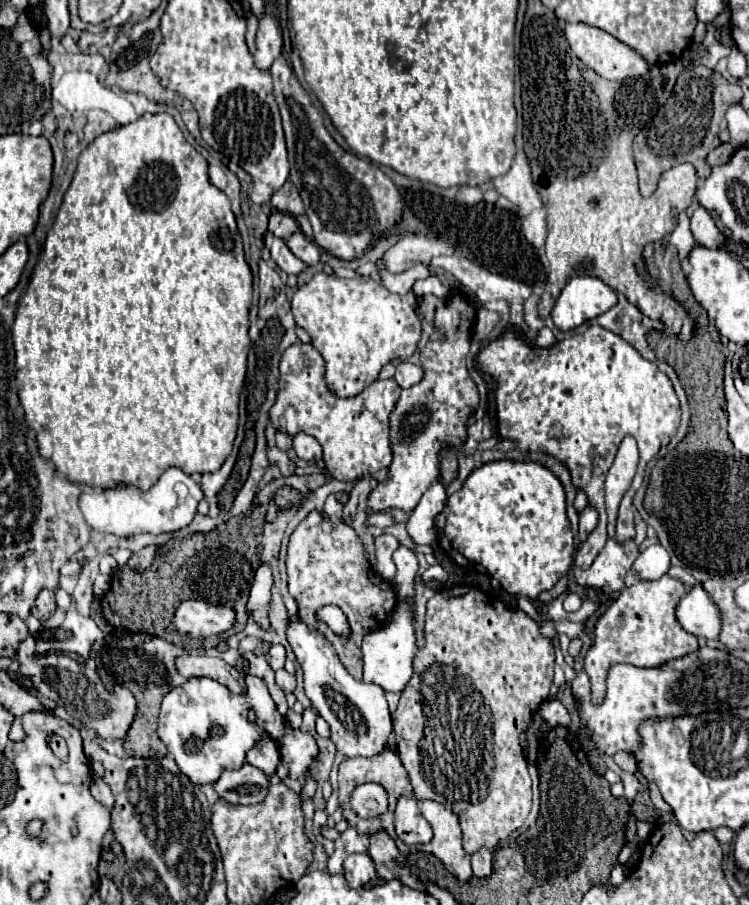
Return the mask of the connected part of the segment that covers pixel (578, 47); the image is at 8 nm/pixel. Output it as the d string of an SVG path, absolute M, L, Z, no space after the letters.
M569 23L565 27L565 37L571 45L571 51L575 51L575 55L583 63L587 63L587 67L591 67L593 71L603 75L603 79L639 77L639 75L645 75L653 67L641 53L637 53L635 49L621 43L619 39L615 39L613 35L609 35L607 31L603 31L599 27L591 27L591 25L585 25L585 23Z

